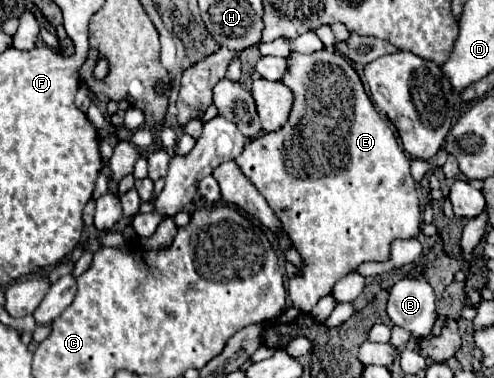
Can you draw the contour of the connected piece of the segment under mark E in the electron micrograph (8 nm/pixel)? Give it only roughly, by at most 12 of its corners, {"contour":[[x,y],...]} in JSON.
{"contour":[[291,51],[287,125],[235,163],[309,313],[417,237],[409,157],[353,65]]}

